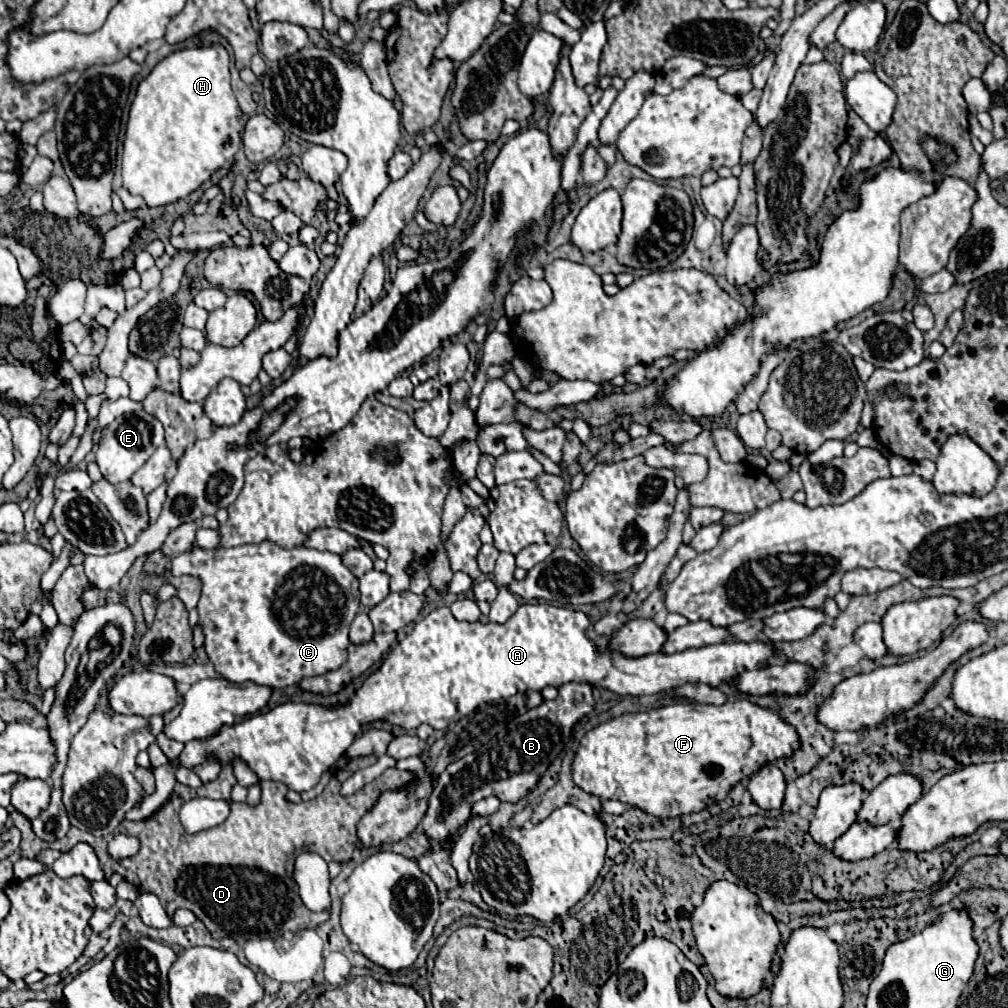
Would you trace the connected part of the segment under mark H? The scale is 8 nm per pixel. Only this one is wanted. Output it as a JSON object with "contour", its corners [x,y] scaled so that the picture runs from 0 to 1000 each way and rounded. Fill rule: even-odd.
{"contour":[[[219,44],[170,52],[156,62],[148,75],[136,85],[122,139],[122,185],[130,192],[140,194],[146,204],[164,204],[188,194],[201,181],[205,181],[211,171],[221,167],[223,161],[231,159],[239,145],[237,113],[239,109],[229,89],[227,54]]]}

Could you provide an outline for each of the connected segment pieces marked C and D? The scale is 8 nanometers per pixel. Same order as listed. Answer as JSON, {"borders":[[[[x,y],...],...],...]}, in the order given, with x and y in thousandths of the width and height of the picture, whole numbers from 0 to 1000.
{"borders":[[[[267,536],[257,538],[257,540],[245,540],[245,542],[233,542],[233,544],[211,544],[211,546],[197,546],[197,544],[189,544],[174,554],[170,554],[170,562],[168,567],[172,571],[193,571],[199,575],[199,589],[203,593],[203,603],[195,603],[197,605],[197,619],[199,625],[203,629],[203,647],[207,651],[207,655],[211,657],[213,665],[229,675],[229,677],[253,677],[259,681],[269,681],[269,683],[285,683],[291,679],[297,679],[299,673],[303,671],[314,671],[316,667],[326,667],[328,663],[336,663],[336,659],[340,659],[340,655],[344,655],[344,641],[348,639],[346,635],[346,621],[350,617],[350,613],[356,607],[356,577],[354,573],[340,562],[340,558],[336,556],[336,550],[330,548],[316,548],[311,544],[279,544]]],[[[386,762],[374,774],[354,784],[350,790],[338,790],[338,776],[330,770],[314,792],[299,798],[287,798],[283,794],[283,778],[265,778],[265,790],[259,790],[259,796],[255,800],[229,794],[229,808],[221,817],[209,821],[209,825],[195,825],[189,829],[184,827],[178,815],[178,804],[182,796],[193,790],[207,790],[207,780],[201,778],[199,782],[191,784],[188,780],[176,778],[168,794],[154,806],[150,813],[124,813],[116,821],[118,827],[124,825],[138,829],[140,843],[130,853],[120,853],[112,857],[104,857],[105,851],[109,851],[106,833],[103,830],[90,829],[88,825],[78,825],[78,821],[68,821],[63,833],[45,835],[35,829],[35,825],[31,823],[31,815],[19,806],[9,808],[7,821],[11,821],[13,817],[21,823],[23,831],[17,849],[27,851],[33,851],[39,843],[45,841],[68,845],[76,835],[86,835],[96,845],[100,863],[104,865],[104,873],[108,873],[112,865],[120,867],[126,875],[134,877],[138,887],[154,887],[166,907],[174,907],[174,903],[178,901],[189,903],[215,933],[231,931],[237,935],[239,931],[245,933],[251,929],[275,931],[281,925],[314,921],[327,908],[327,903],[319,906],[309,905],[297,893],[293,873],[285,865],[291,847],[307,843],[316,845],[316,849],[324,855],[346,853],[354,837],[354,815],[368,804],[380,784],[396,782],[398,776],[408,774],[408,770],[412,768]]]]}

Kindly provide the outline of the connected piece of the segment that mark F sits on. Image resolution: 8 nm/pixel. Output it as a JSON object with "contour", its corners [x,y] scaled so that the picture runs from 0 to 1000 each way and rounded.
{"contour":[[[721,694],[721,698],[715,698],[715,700],[707,700],[707,698],[693,698],[693,696],[678,696],[678,698],[664,698],[664,700],[656,700],[656,702],[648,702],[648,704],[642,704],[642,706],[630,706],[630,708],[616,708],[604,716],[598,716],[594,720],[590,720],[588,724],[584,724],[578,734],[574,736],[574,742],[570,746],[570,752],[568,752],[568,760],[566,760],[566,766],[568,766],[568,776],[580,784],[582,788],[588,788],[596,794],[600,792],[606,792],[606,794],[614,794],[614,796],[620,796],[624,800],[630,800],[630,802],[636,802],[638,806],[646,808],[646,810],[654,810],[654,812],[670,812],[670,810],[676,810],[676,808],[686,808],[686,806],[693,806],[713,794],[717,794],[721,790],[721,786],[737,772],[749,768],[757,758],[769,754],[769,752],[779,752],[779,750],[785,750],[785,746],[793,740],[793,732],[791,732],[791,726],[773,712],[773,708],[769,704],[763,704],[763,702],[755,702],[751,698],[745,698],[743,694]]]}

